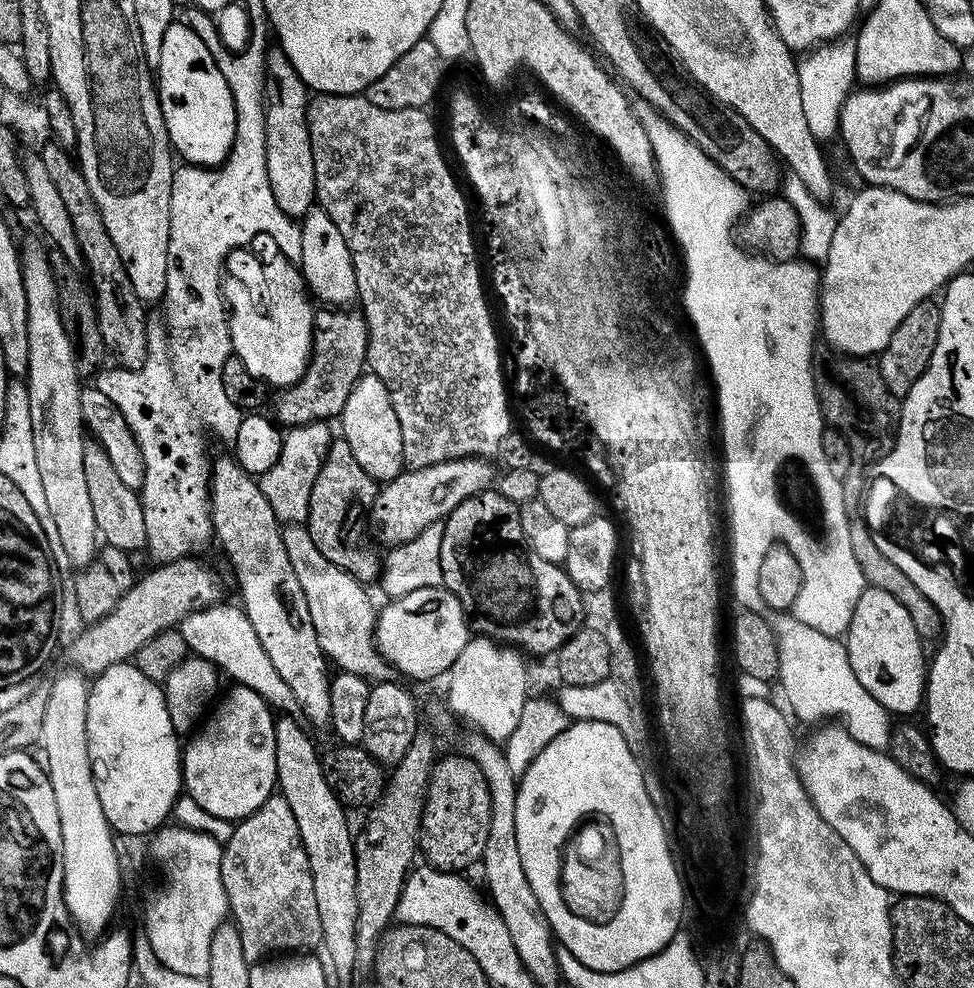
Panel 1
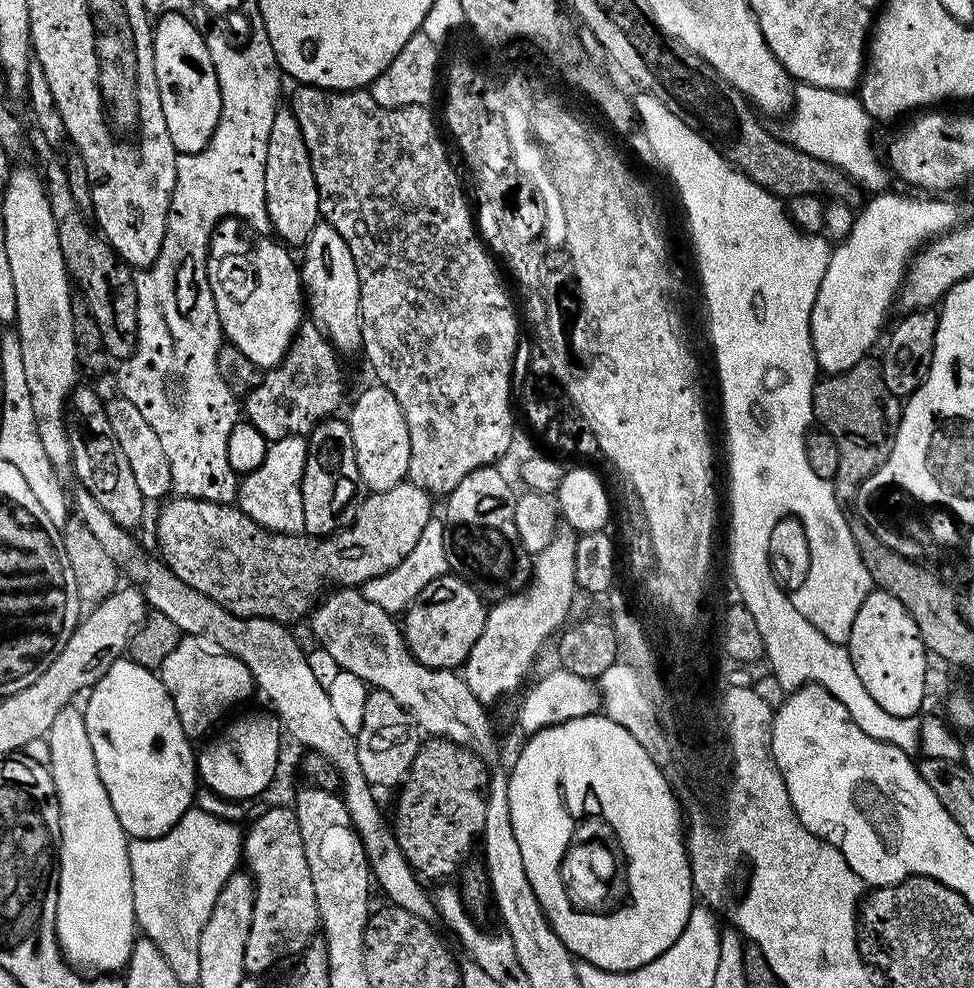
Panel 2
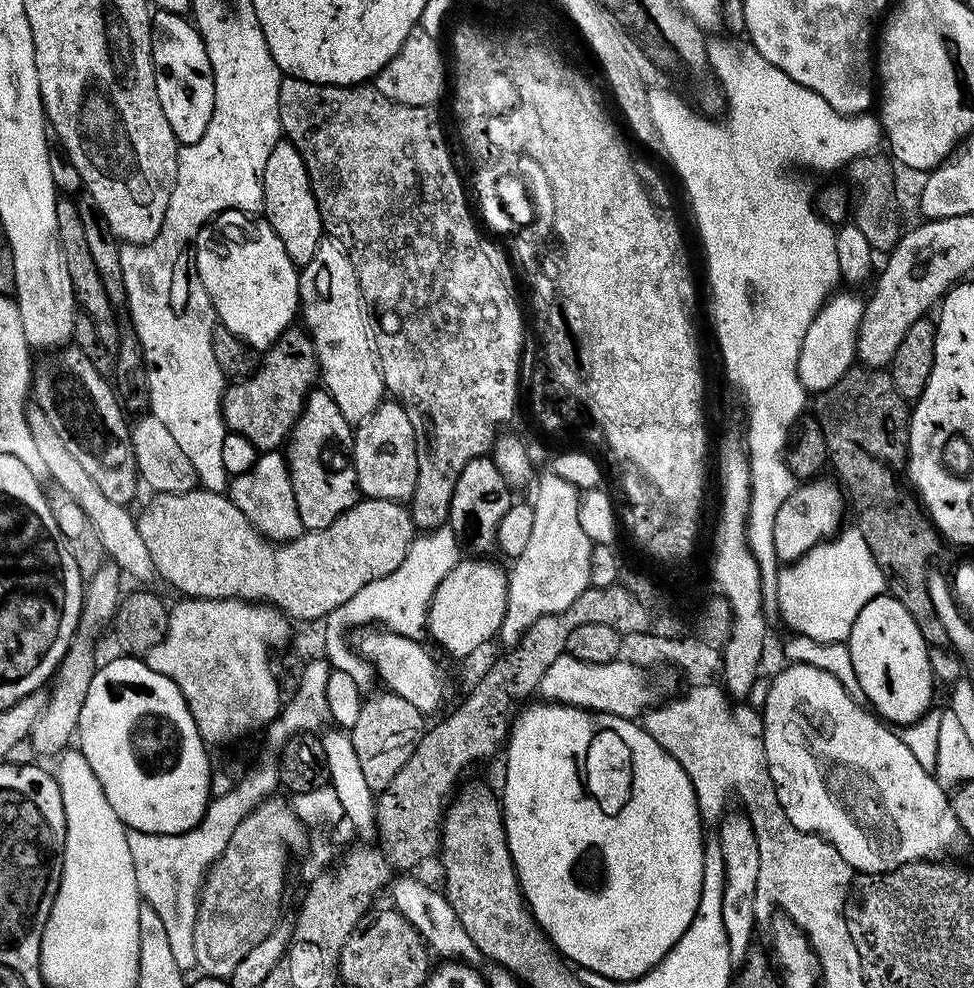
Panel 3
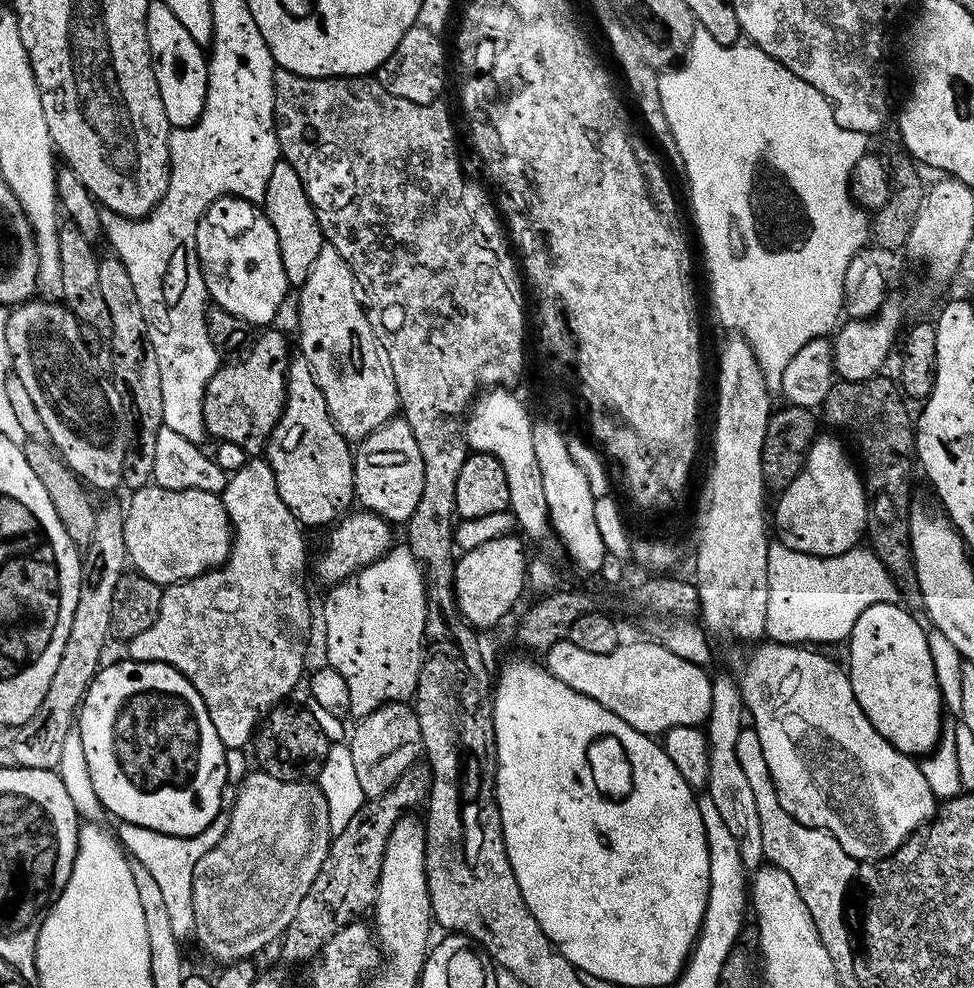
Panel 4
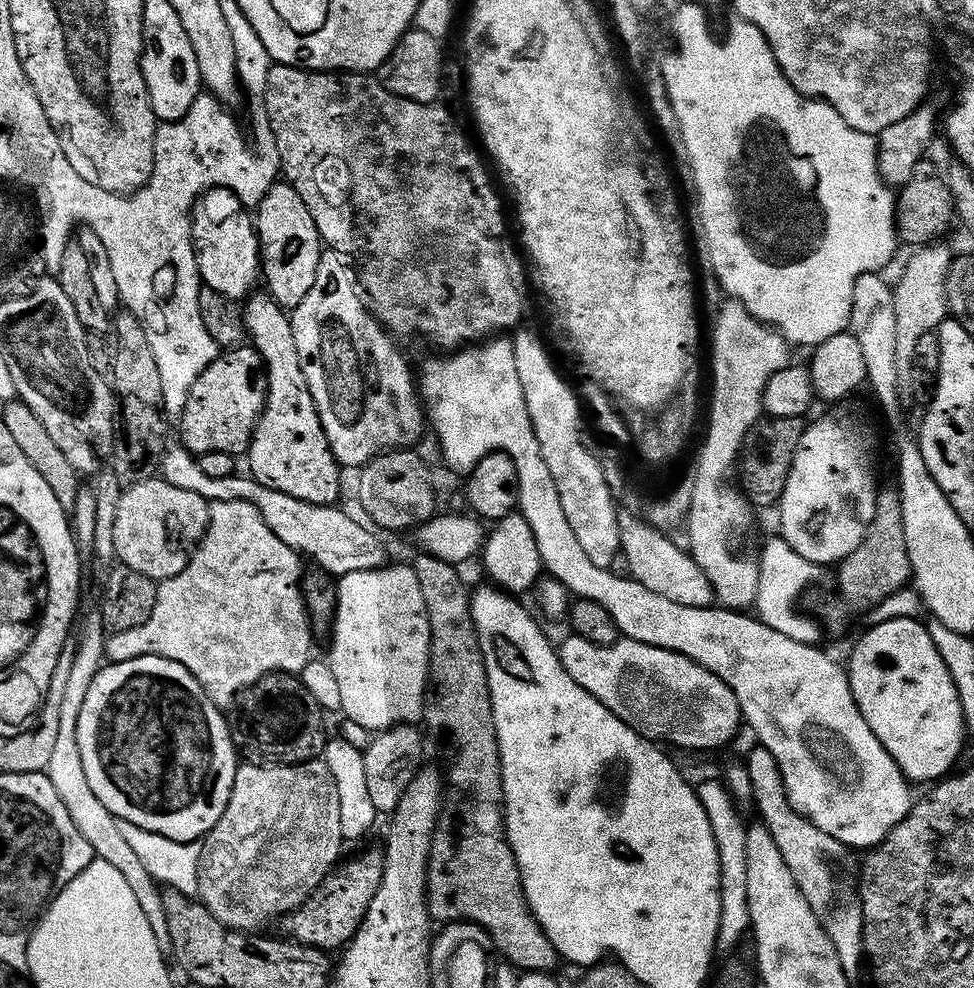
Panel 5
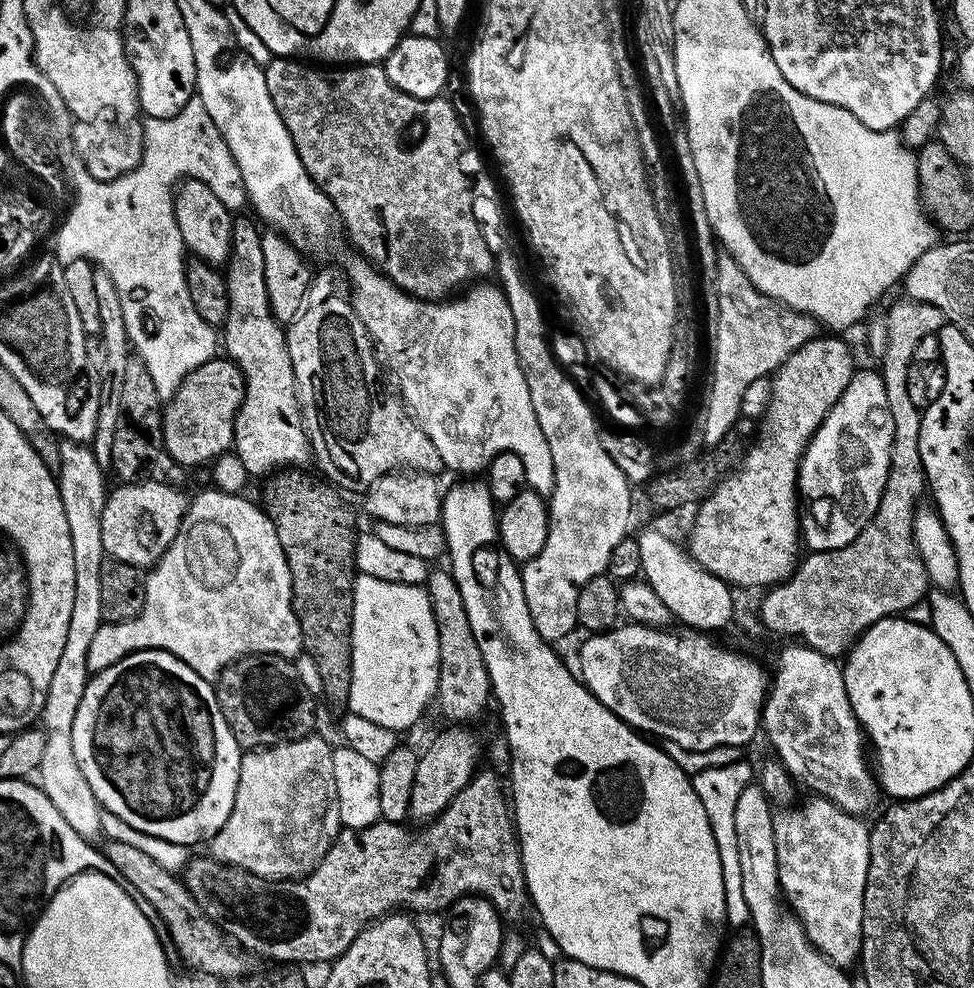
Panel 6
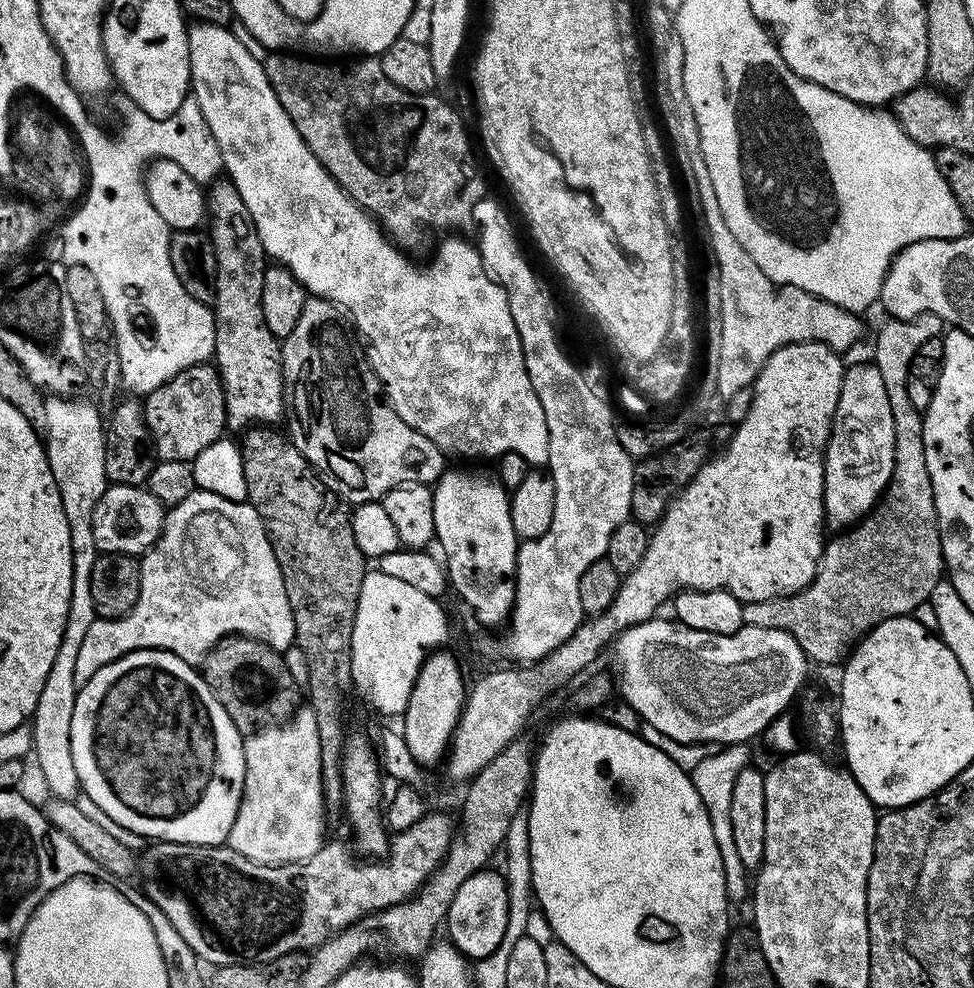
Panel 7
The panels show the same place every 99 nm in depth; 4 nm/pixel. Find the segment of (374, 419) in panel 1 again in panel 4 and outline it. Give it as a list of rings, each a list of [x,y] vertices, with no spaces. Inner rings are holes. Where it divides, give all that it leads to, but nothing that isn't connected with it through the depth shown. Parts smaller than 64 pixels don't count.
[[[402,418],[387,420],[378,430],[374,430],[359,441],[352,461],[354,466],[355,499],[361,509],[378,514],[382,519],[393,525],[403,525],[412,517],[414,510],[418,510],[418,502],[422,498],[422,482],[424,481],[424,467],[422,454],[418,450],[418,442],[414,442],[414,430]]]

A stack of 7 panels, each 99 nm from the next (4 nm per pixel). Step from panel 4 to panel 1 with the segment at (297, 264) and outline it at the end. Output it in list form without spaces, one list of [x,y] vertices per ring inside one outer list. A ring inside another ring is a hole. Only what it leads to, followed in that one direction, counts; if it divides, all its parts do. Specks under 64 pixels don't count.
[[[269,47],[264,54],[266,170],[270,178],[270,190],[274,190],[274,202],[278,202],[278,210],[293,218],[307,216],[316,204],[314,154],[310,150],[308,129],[309,99],[310,89],[302,82],[298,70],[290,66],[290,58],[286,58],[280,47]]]

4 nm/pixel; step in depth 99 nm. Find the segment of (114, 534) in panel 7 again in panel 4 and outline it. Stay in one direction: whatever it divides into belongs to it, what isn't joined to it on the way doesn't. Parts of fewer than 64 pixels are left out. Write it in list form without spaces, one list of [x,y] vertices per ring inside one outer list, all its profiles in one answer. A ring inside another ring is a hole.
[[[153,482],[146,488],[135,489],[131,496],[124,513],[125,550],[131,567],[150,578],[150,582],[161,586],[180,584],[221,567],[228,559],[232,552],[232,524],[219,495],[200,489],[162,489]]]

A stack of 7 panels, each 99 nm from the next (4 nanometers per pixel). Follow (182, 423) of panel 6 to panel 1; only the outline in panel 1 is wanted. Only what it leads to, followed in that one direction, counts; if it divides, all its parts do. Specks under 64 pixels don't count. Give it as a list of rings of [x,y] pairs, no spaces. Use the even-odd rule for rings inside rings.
[[[324,306],[312,318],[312,355],[308,357],[308,369],[298,382],[289,384],[275,393],[276,401],[272,408],[276,411],[274,420],[285,429],[297,428],[303,424],[328,422],[339,417],[340,411],[346,406],[346,398],[350,398],[350,390],[359,382],[368,363],[368,324],[364,314],[359,310],[349,310],[344,306]]]

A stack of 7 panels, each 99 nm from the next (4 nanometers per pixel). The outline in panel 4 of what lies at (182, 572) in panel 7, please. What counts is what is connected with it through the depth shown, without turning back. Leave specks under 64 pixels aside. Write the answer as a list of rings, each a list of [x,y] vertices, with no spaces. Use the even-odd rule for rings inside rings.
[[[263,458],[249,459],[237,472],[228,477],[228,485],[222,493],[224,509],[228,515],[228,521],[232,524],[232,552],[228,559],[219,568],[210,572],[204,572],[195,576],[193,580],[183,580],[180,584],[167,585],[162,591],[162,602],[158,610],[158,618],[154,618],[154,626],[150,630],[142,630],[133,640],[127,641],[127,659],[138,662],[154,662],[155,664],[169,664],[174,670],[178,670],[202,694],[202,702],[206,702],[206,710],[210,714],[210,722],[214,722],[214,730],[218,730],[218,738],[227,748],[244,748],[253,739],[254,733],[262,717],[271,712],[277,704],[281,703],[296,688],[296,683],[305,675],[303,655],[306,652],[307,635],[310,633],[310,620],[313,605],[308,604],[308,592],[304,589],[304,563],[308,560],[308,552],[304,549],[304,532],[300,521],[294,518],[294,514],[282,502],[278,494],[278,486],[274,482],[274,470],[270,470],[268,461]]]

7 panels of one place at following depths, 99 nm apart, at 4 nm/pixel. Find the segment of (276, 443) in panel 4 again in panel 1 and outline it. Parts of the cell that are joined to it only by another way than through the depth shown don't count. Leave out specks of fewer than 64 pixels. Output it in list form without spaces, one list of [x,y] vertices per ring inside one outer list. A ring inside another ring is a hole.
[[[343,438],[333,439],[332,444],[328,447],[326,458],[318,470],[318,478],[314,478],[314,490],[310,490],[310,510],[306,527],[315,546],[318,546],[318,550],[330,562],[350,573],[365,586],[371,585],[371,580],[372,583],[379,581],[382,571],[381,553],[378,554],[374,549],[368,548],[367,542],[364,541],[366,517],[369,515],[377,491],[377,481],[372,480],[370,474],[366,474],[366,470],[362,470],[362,466],[358,466],[358,461],[354,459],[354,454],[350,450],[350,442],[346,442]]]

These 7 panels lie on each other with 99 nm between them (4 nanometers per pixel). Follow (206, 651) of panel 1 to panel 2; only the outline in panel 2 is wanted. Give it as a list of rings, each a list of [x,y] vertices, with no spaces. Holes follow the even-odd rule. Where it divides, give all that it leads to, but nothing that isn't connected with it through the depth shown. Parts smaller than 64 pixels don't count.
[[[77,487],[74,492],[74,508],[80,511],[79,523],[102,545],[102,550],[110,554],[117,568],[123,570],[133,585],[139,586],[147,607],[154,612],[166,614],[174,626],[178,626],[185,636],[195,636],[209,640],[209,645],[230,656],[237,656],[247,666],[252,675],[252,683],[269,700],[271,711],[278,717],[283,731],[288,732],[309,752],[322,754],[334,764],[340,775],[342,799],[352,819],[352,826],[360,836],[362,846],[366,850],[368,866],[372,869],[375,883],[389,896],[391,903],[402,910],[410,910],[410,914],[418,914],[423,920],[432,922],[438,913],[430,892],[423,888],[421,877],[412,871],[408,859],[396,841],[393,825],[380,813],[380,804],[376,801],[377,793],[369,784],[366,774],[362,774],[362,766],[358,766],[358,746],[356,738],[345,730],[330,707],[327,688],[323,688],[310,670],[306,654],[299,648],[293,633],[285,625],[275,620],[263,618],[245,618],[228,612],[218,602],[206,598],[206,594],[198,594],[194,586],[186,586],[182,578],[174,575],[166,567],[163,560],[147,556],[136,545],[133,533],[127,528],[118,526],[98,502],[85,488]]]

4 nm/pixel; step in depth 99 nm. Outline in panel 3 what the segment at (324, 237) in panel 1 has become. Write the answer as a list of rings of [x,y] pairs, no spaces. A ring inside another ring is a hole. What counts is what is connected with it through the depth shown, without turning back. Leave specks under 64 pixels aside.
[[[331,238],[321,239],[314,258],[303,265],[299,311],[303,327],[314,342],[323,387],[338,402],[338,410],[342,410],[349,424],[359,425],[385,399],[384,375],[356,271],[344,249]]]

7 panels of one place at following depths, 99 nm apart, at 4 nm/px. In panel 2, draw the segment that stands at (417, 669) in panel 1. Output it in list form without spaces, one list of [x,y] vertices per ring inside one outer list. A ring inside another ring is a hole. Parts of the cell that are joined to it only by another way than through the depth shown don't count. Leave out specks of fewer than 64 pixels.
[[[463,575],[434,578],[402,616],[405,641],[414,658],[432,668],[459,669],[486,626],[486,601]]]

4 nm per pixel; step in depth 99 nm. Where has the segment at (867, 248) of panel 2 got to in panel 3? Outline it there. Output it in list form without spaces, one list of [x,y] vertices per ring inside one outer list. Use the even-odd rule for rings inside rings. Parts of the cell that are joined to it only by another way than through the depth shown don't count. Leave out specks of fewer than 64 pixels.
[[[840,292],[828,297],[818,310],[806,338],[802,338],[802,350],[798,354],[798,374],[805,393],[825,392],[838,378],[848,373],[856,360],[856,332],[862,322],[865,301],[852,292]]]

